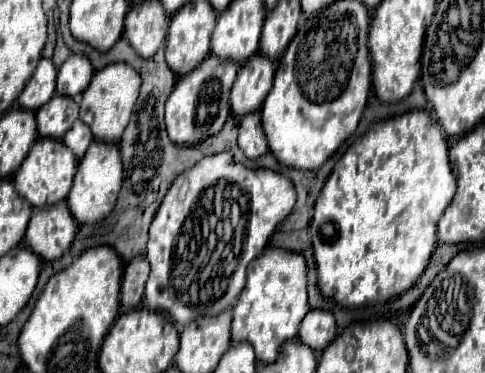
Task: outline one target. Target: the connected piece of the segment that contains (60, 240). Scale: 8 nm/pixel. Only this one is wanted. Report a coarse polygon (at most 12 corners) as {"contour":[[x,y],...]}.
{"contour":[[67,201],[33,211],[25,243],[43,261],[69,249],[79,223]]}

